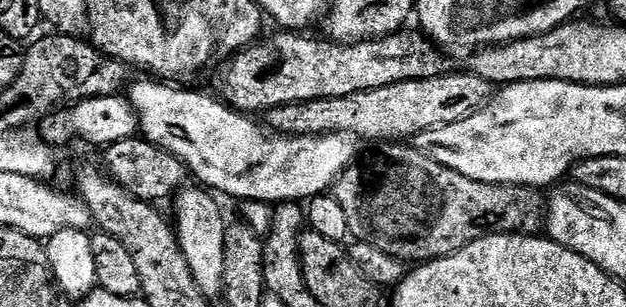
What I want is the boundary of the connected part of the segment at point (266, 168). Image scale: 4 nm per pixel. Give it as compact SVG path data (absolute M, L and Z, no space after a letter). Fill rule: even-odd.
M158 79L146 80L150 81L136 82L135 80L128 89L130 105L134 108L139 123L142 124L141 136L145 140L153 141L162 149L167 149L172 156L177 157L193 176L195 173L203 181L199 182L207 190L219 189L220 192L227 193L230 197L238 197L239 202L246 200L267 203L305 202L311 197L325 194L337 181L338 176L349 165L355 164L359 156L360 141L352 133L324 133L321 137L275 135L263 128L261 124L258 126L254 122L257 120L239 113L237 109L230 108L217 96L214 98L206 93L193 93L190 89L177 89L174 86L177 84L163 83Z

